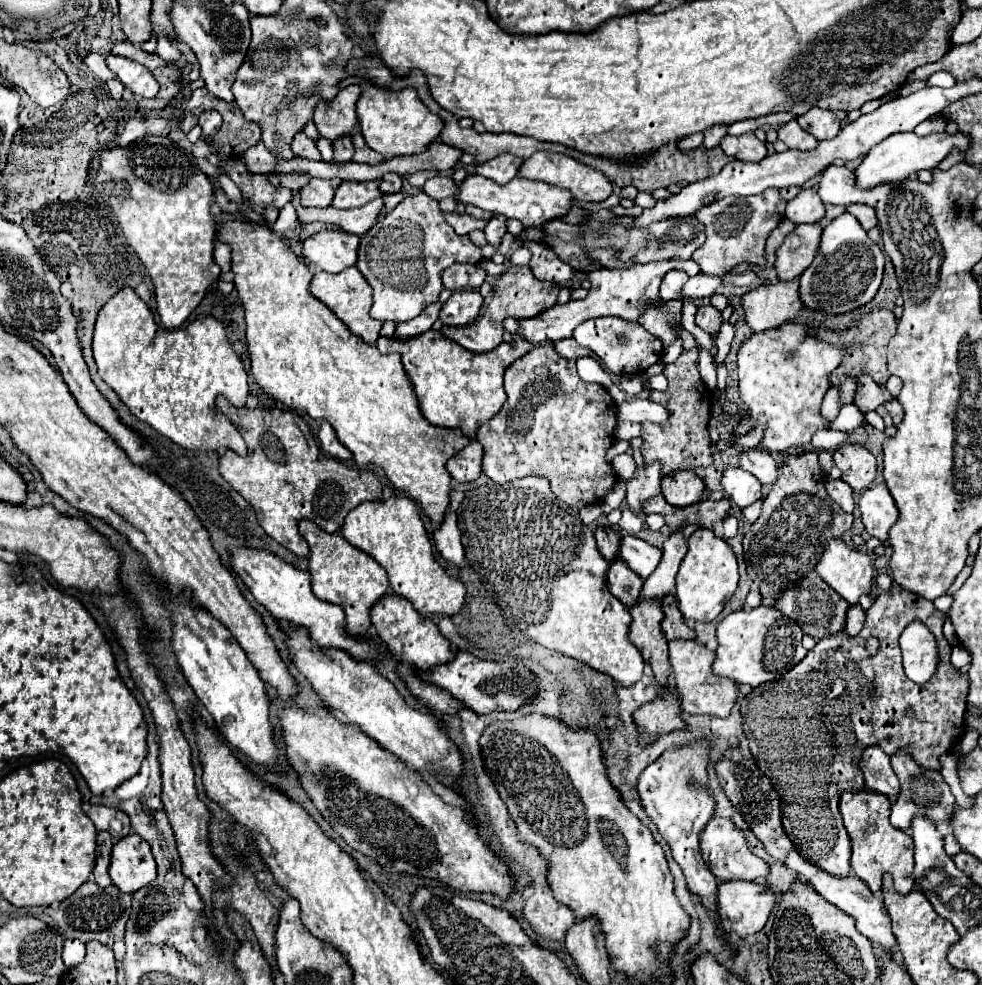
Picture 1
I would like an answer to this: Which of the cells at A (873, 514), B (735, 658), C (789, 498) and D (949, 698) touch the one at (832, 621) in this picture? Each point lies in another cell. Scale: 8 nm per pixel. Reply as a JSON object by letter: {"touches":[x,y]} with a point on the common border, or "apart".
{"A":"apart","B":{"touches":[790,618]},"C":{"touches":[792,587]},"D":{"touches":[830,635]}}

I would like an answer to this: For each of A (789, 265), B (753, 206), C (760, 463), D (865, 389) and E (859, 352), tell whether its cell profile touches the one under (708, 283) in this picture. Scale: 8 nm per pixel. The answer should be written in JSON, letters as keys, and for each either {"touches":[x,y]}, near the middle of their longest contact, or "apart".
{"A":"apart","B":{"touches":[710,275]},"C":"apart","D":"apart","E":"apart"}

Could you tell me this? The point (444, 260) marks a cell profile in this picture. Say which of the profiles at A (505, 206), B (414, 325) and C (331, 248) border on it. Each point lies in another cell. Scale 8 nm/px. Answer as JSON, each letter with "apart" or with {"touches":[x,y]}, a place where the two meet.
{"A":{"touches":[429,196]},"B":{"touches":[419,314]},"C":{"touches":[358,251]}}

